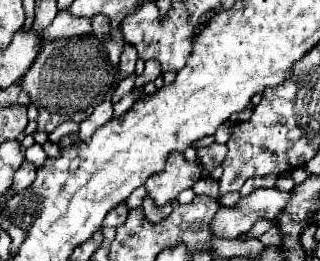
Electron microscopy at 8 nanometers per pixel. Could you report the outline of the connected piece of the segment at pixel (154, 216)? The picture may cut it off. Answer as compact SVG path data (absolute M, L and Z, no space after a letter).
M149 197L143 199L143 211L145 211L145 217L151 221L151 223L161 223L163 219L167 219L173 211L171 205L163 205L163 207L157 207Z

